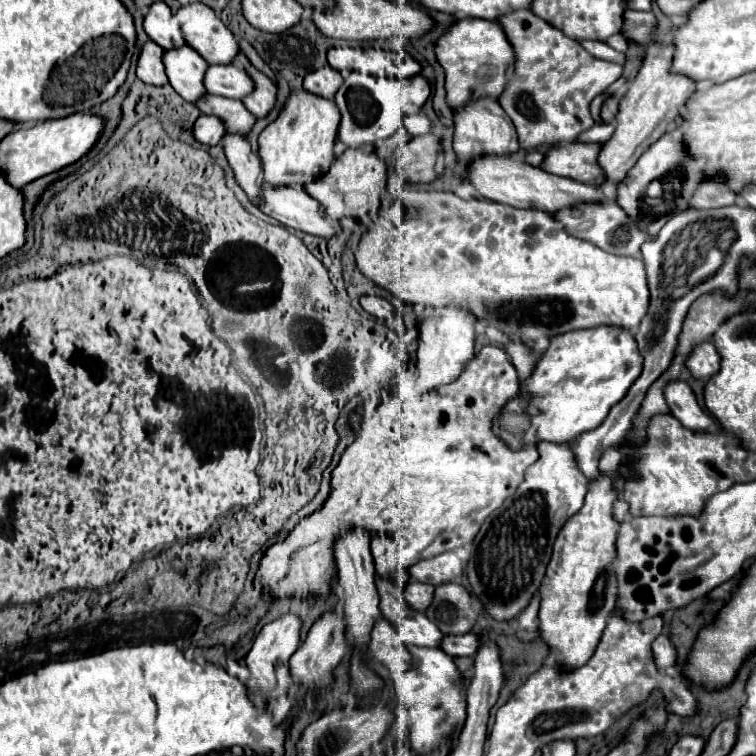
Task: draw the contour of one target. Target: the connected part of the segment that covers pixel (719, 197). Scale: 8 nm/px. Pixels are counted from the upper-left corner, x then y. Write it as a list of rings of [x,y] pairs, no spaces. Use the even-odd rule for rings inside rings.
[[[717,176],[713,180],[703,182],[689,200],[689,206],[693,210],[723,208],[723,206],[731,206],[731,204],[733,204],[733,196],[727,190],[727,186],[723,184],[723,176]]]

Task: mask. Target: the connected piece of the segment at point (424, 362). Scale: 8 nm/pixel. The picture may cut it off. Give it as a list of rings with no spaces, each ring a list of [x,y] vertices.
[[[427,308],[425,318],[419,322],[419,348],[417,348],[417,392],[433,392],[459,378],[465,364],[475,356],[475,316],[457,308]]]

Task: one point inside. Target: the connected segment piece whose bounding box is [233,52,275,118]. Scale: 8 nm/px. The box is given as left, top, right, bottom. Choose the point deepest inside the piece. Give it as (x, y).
(259, 102)

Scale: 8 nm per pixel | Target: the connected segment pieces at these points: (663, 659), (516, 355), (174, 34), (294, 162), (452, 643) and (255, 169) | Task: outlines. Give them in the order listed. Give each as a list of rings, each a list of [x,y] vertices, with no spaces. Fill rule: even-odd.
[[[667,634],[657,636],[655,642],[651,644],[651,650],[653,650],[655,662],[657,662],[661,668],[667,668],[667,666],[673,666],[673,664],[675,664],[677,654],[675,654],[675,648],[673,648],[673,644],[671,644],[671,640],[669,640]]]
[[[509,340],[505,344],[505,348],[507,348],[507,354],[509,354],[513,366],[517,368],[517,372],[521,372],[523,378],[525,378],[527,372],[531,372],[531,368],[535,366],[537,358],[525,350],[525,346],[521,344],[521,340]]]
[[[153,2],[149,6],[149,12],[145,14],[145,20],[143,20],[143,28],[147,36],[163,50],[179,48],[185,44],[177,24],[173,22],[171,8],[165,2]]]
[[[291,90],[279,116],[259,134],[259,158],[263,164],[263,180],[267,184],[307,184],[317,178],[333,160],[333,142],[339,130],[339,110],[333,100],[323,100],[305,90]]]
[[[467,634],[467,636],[445,636],[441,648],[443,652],[451,656],[475,656],[481,646],[481,640],[477,634]]]
[[[223,134],[223,152],[227,156],[229,166],[235,172],[239,186],[247,192],[253,204],[259,204],[259,182],[261,182],[261,164],[251,156],[249,140],[243,134]]]

